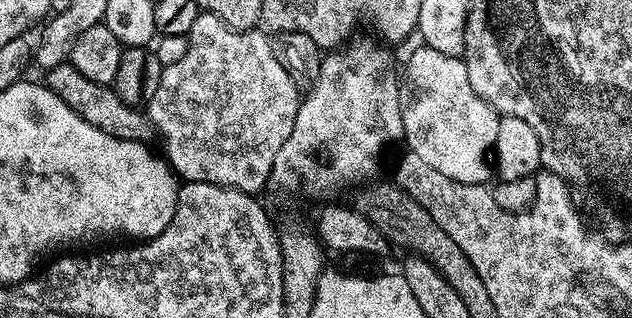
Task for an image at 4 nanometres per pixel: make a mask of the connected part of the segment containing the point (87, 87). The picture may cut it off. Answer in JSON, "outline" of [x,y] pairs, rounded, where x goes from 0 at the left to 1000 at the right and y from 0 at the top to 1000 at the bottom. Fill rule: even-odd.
{"outline":[[[98,201],[78,214],[70,239],[73,239],[68,245],[70,267],[76,270],[81,289],[87,289],[87,302],[93,302],[93,314],[100,314],[100,327],[111,333],[125,365],[131,365],[131,377],[150,390],[150,403],[195,440],[214,440],[231,453],[241,450],[241,434],[244,443],[242,381],[228,343],[195,318],[185,299],[184,283],[172,270],[150,264],[150,252],[138,252],[138,239],[131,239],[131,226],[125,226],[125,214]]]}

